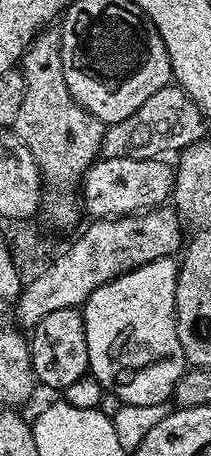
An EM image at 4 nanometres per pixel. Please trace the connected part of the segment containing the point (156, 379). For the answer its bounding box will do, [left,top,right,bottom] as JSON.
[81,257,189,406]

